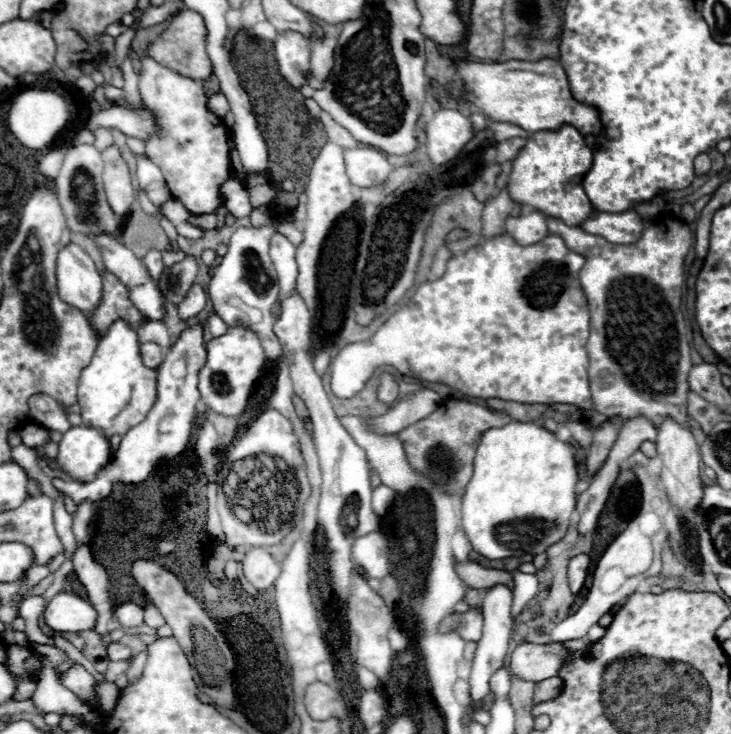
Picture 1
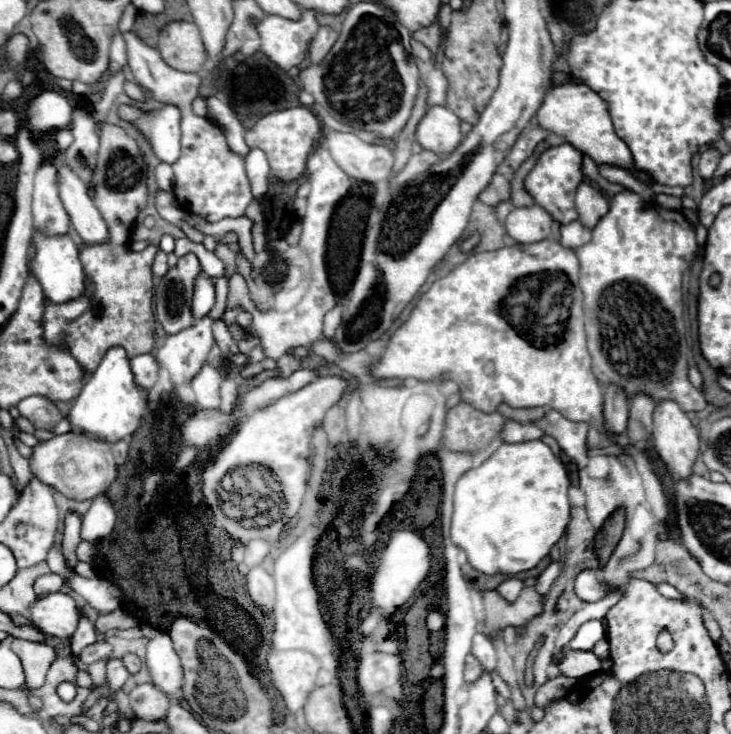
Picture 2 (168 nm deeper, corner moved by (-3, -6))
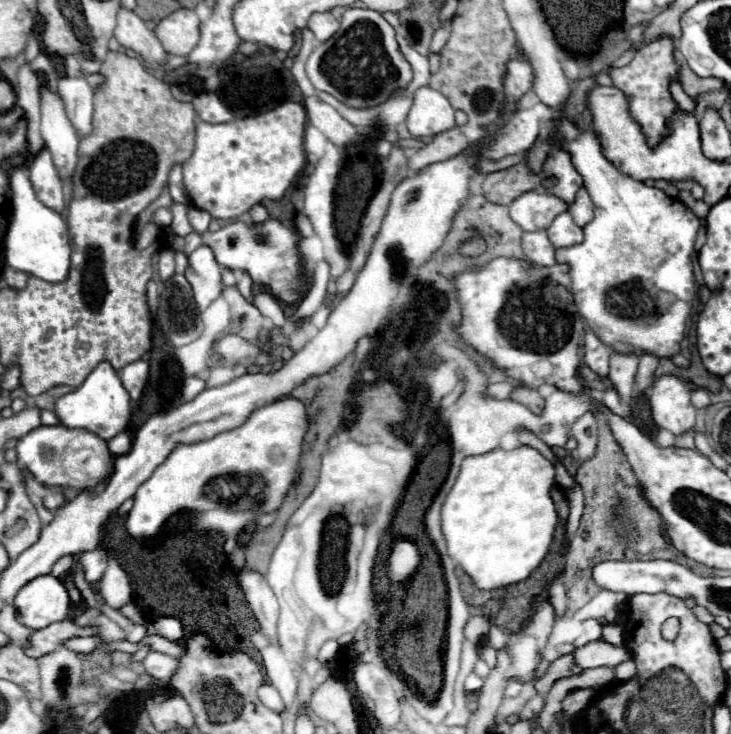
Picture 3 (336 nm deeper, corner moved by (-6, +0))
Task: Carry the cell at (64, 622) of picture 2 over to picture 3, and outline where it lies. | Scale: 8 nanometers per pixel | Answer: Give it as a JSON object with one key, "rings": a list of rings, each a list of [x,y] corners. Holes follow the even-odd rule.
{"rings":[[[46,574],[20,588],[14,598],[14,608],[22,626],[38,630],[68,618],[70,596],[58,578]]]}

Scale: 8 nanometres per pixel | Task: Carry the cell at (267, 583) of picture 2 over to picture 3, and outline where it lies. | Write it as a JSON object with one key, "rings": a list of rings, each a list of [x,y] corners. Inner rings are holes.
{"rings":[[[242,572],[240,588],[260,624],[260,632],[270,640],[270,644],[278,644],[278,636],[276,636],[278,602],[266,578],[258,572]],[[246,580],[250,580],[250,584],[246,584]]]}

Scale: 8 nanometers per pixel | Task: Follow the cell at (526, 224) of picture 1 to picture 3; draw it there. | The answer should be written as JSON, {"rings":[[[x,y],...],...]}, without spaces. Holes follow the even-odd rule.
{"rings":[[[524,192],[510,204],[510,218],[526,232],[546,230],[554,216],[568,210],[568,204],[550,192]]]}

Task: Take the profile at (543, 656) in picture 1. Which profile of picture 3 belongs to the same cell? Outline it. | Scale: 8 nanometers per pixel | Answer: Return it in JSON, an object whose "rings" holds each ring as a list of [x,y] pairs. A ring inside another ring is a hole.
{"rings":[[[594,640],[576,648],[574,658],[580,668],[596,668],[596,666],[614,668],[626,660],[632,660],[632,652],[626,646],[612,646],[604,640]]]}

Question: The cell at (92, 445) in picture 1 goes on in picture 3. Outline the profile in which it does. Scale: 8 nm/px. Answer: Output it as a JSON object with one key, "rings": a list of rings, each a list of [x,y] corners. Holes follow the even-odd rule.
{"rings":[[[62,424],[58,426],[38,426],[26,436],[22,436],[16,444],[16,466],[28,472],[34,480],[44,486],[60,486],[60,488],[96,488],[104,482],[114,470],[114,458],[108,450],[108,444],[88,430],[72,430]]]}

